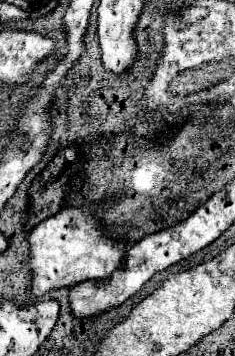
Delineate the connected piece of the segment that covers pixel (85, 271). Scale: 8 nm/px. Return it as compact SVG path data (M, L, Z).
M92 203L84 207L62 209L60 213L48 217L32 229L32 233L28 235L30 253L26 261L30 269L30 283L26 291L32 299L38 299L60 287L76 285L80 281L106 279L112 275L112 269L120 265L124 257L124 245L108 239L96 227L96 221L92 221L96 207L98 205Z

